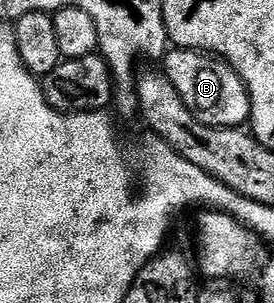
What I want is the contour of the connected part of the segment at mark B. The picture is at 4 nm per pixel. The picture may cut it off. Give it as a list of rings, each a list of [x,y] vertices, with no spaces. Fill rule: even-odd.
[[[185,47],[169,49],[163,60],[165,76],[175,85],[183,105],[203,125],[208,127],[244,128],[250,122],[251,101],[245,82],[224,59],[203,51],[189,51]]]

